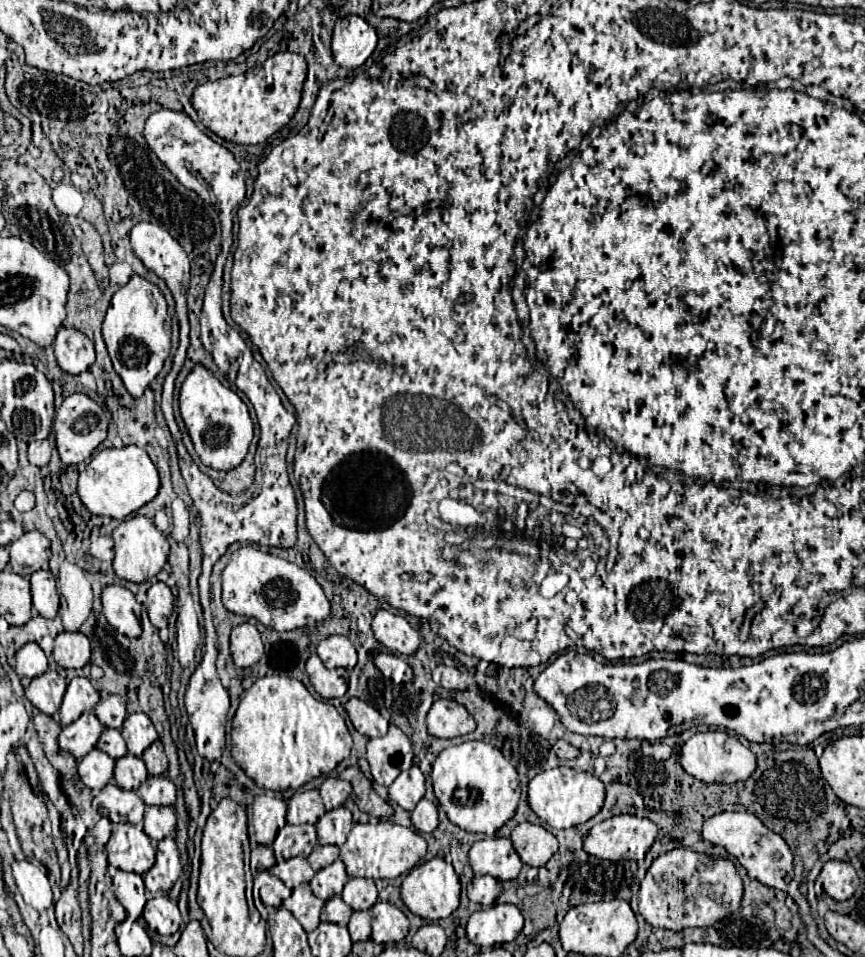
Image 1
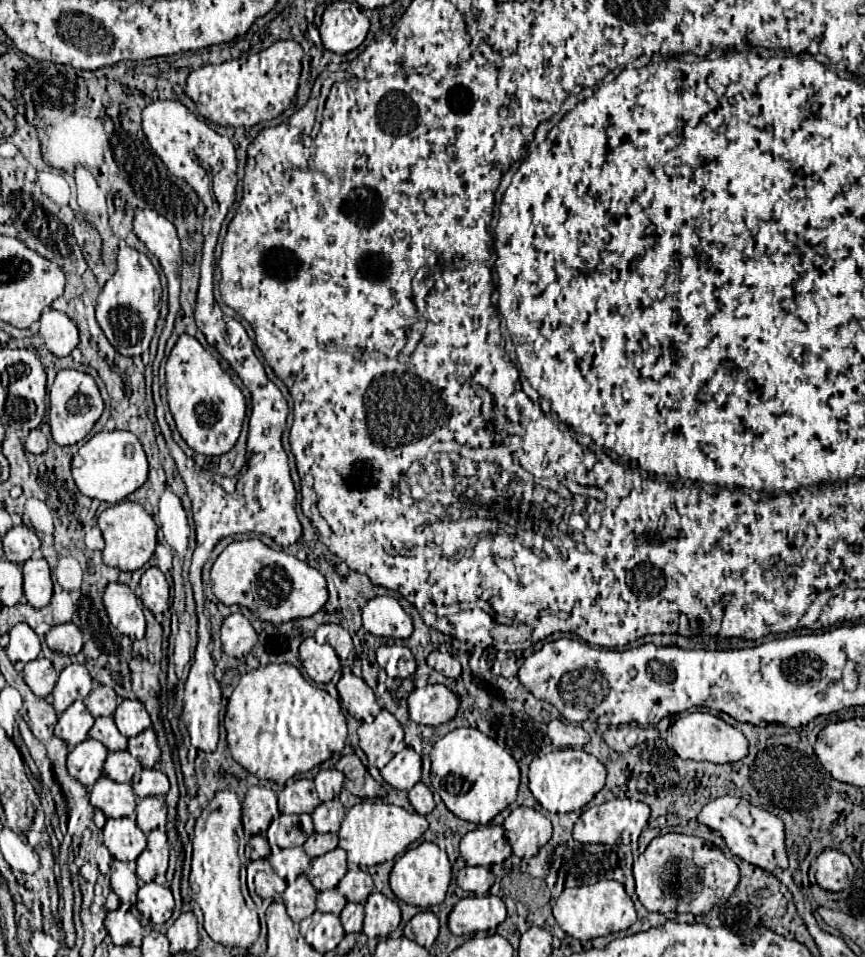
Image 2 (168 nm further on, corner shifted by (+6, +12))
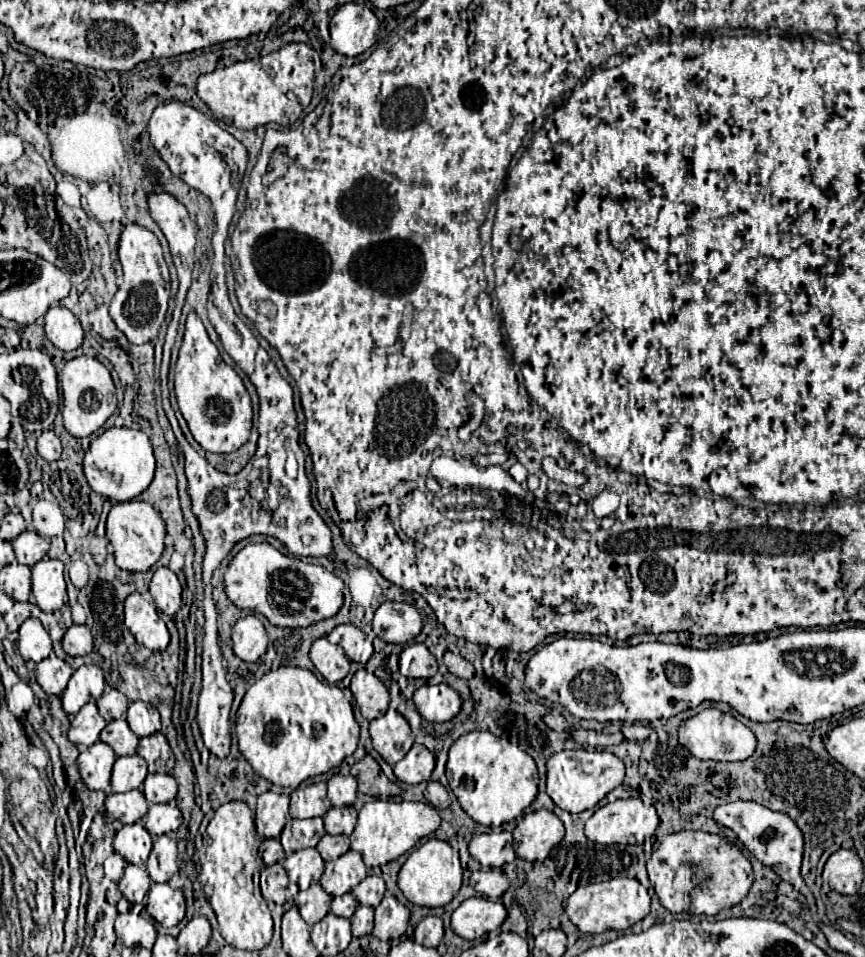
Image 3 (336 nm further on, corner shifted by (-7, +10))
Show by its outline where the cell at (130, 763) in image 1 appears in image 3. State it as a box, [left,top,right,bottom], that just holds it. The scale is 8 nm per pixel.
[112,755,146,793]

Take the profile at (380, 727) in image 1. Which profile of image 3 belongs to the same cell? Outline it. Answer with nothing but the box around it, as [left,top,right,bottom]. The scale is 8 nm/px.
[350,669,390,721]

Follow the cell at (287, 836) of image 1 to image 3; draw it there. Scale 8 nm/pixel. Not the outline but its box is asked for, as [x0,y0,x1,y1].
[280,817,326,853]

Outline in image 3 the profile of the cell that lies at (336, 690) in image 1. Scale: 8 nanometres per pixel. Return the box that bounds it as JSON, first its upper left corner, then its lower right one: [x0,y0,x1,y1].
[310,639,350,683]

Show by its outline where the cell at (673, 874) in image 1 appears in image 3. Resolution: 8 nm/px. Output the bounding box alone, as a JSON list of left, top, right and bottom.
[648,831,754,915]

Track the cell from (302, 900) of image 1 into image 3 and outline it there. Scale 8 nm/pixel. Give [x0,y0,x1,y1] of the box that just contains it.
[294,881,332,925]

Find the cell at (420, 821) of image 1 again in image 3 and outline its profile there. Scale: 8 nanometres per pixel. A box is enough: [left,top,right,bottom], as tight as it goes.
[424,781,450,809]

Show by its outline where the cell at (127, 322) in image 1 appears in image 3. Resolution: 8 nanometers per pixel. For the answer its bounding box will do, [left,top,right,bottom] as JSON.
[110,225,170,345]

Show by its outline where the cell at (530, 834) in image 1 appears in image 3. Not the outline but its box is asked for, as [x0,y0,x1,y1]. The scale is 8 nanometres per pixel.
[514,809,564,861]

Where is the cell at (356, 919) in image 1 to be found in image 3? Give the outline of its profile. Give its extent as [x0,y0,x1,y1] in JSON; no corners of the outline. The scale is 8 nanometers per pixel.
[350,905,374,937]

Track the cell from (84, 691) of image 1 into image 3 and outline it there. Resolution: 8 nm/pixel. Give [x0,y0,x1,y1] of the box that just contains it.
[62,665,104,715]

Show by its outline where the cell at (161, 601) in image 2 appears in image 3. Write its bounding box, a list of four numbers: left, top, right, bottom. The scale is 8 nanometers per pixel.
[150,567,182,615]

